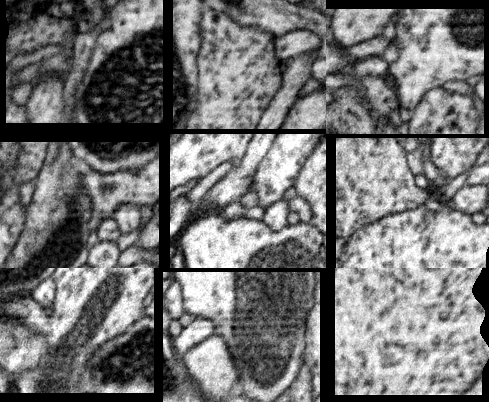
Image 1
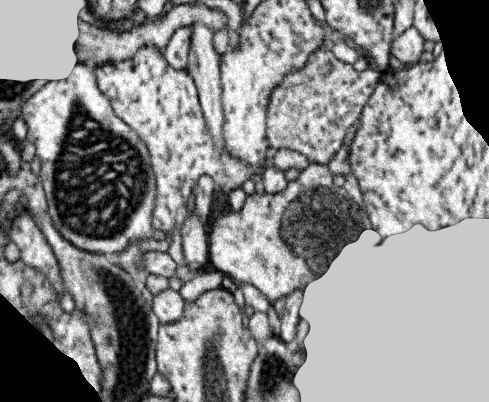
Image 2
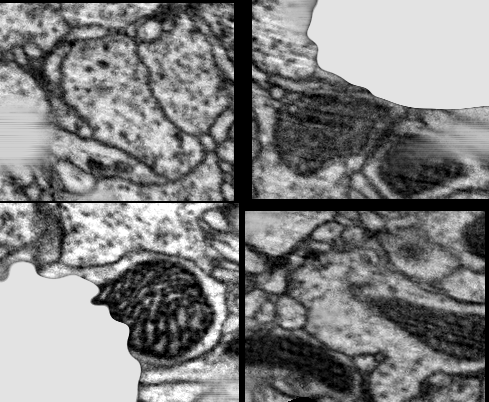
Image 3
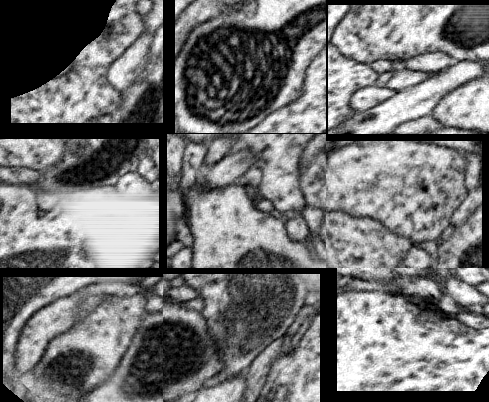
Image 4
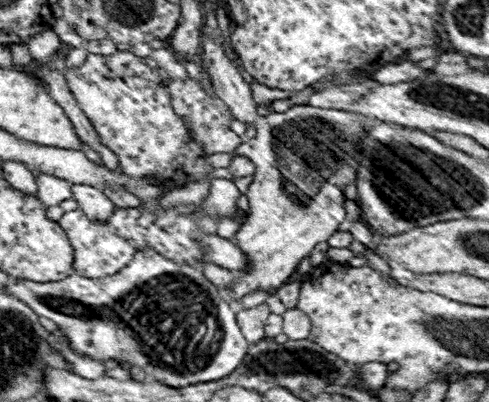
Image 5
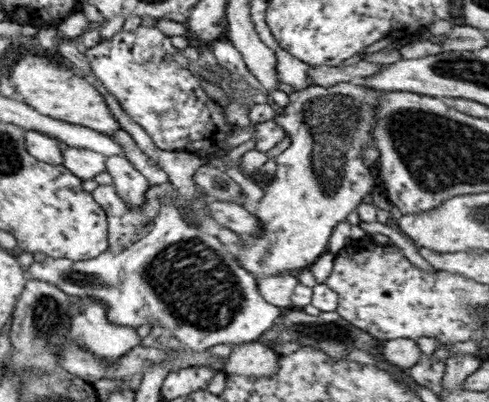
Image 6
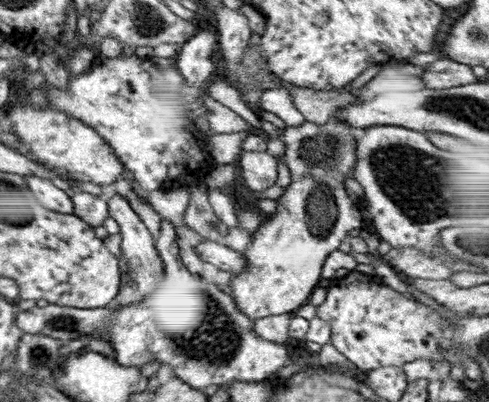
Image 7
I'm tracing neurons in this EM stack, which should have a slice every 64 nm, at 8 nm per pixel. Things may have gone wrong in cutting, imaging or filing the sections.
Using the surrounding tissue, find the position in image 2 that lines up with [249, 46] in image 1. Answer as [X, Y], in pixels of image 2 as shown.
[149, 76]

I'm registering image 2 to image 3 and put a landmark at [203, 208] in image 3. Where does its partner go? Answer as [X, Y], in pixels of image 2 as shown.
[210, 174]

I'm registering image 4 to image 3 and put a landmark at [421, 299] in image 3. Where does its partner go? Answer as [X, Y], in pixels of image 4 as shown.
[61, 285]

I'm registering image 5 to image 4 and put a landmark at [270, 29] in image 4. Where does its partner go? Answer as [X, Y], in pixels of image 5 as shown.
[120, 332]

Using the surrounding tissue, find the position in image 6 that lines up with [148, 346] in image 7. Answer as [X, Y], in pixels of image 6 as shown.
[144, 300]

